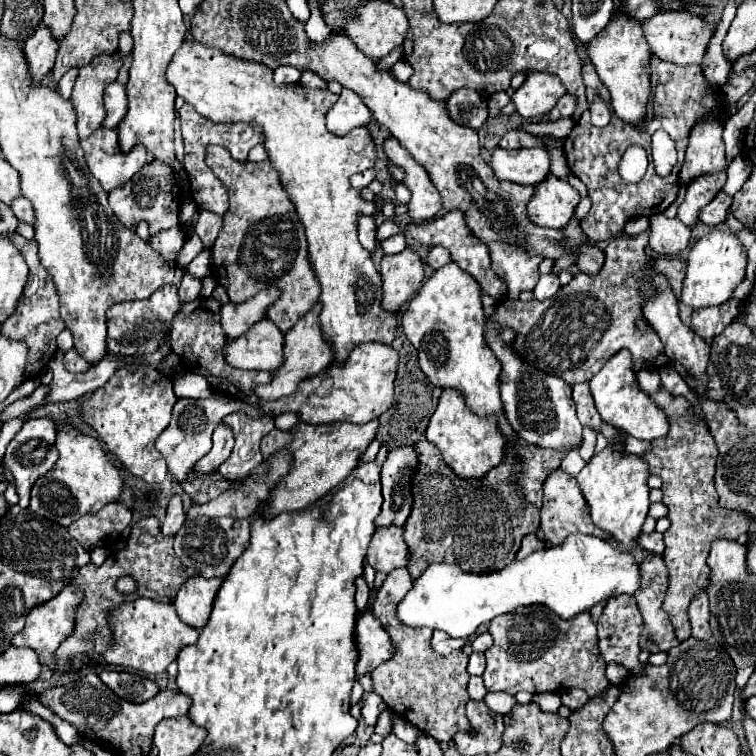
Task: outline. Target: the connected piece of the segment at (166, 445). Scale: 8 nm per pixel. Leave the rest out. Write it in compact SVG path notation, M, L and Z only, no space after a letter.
M211 395L208 399L178 399L172 409L170 425L158 435L156 449L164 455L168 463L168 471L174 475L176 481L184 481L194 467L194 463L204 457L212 447L212 433L222 417L234 411L246 411L249 417L259 417L260 411L256 411L252 405L242 403L240 399L232 399L227 395Z

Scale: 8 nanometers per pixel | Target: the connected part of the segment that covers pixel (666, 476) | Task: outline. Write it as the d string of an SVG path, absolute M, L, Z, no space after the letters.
M660 389L660 393L652 395L652 401L662 407L668 415L670 421L670 433L664 439L656 439L652 441L652 451L642 455L648 465L650 465L650 473L662 477L664 485L662 485L662 493L664 493L664 503L668 505L668 519L672 521L670 529L664 533L664 543L666 543L666 551L664 551L664 561L670 569L670 587L666 593L666 601L664 601L664 611L672 617L672 623L676 627L676 635L680 641L690 637L690 621L686 615L688 603L694 599L698 589L706 589L706 581L710 575L710 567L706 565L706 557L710 553L710 543L714 539L738 539L740 535L748 533L750 521L746 511L730 511L730 509L722 509L718 505L718 493L714 489L714 467L716 467L716 457L718 457L718 449L714 445L714 439L706 427L706 423L692 411L692 405L680 397L680 395L672 395L666 389Z

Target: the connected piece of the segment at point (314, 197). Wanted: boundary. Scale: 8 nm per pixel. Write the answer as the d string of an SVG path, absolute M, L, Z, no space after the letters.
M186 39L182 47L172 57L166 69L166 81L176 89L176 93L190 103L200 115L212 119L214 123L258 123L264 125L264 147L276 171L280 173L282 185L286 187L292 203L296 205L298 217L306 229L308 251L312 259L312 269L322 285L322 333L324 339L334 347L334 361L344 361L356 345L362 343L382 343L390 345L396 337L396 313L382 311L382 279L376 271L370 253L358 243L358 215L376 213L374 201L366 201L360 191L350 185L354 173L374 167L376 163L376 145L368 129L354 129L346 137L332 135L326 129L324 115L338 101L338 95L324 89L308 89L302 85L276 85L272 79L272 69L256 61L244 61L230 57L216 47L206 47L194 39Z

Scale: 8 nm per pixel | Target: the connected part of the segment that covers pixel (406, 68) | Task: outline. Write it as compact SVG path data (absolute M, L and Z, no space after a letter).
M399 60L392 66L392 74L399 81L406 82L413 74L413 68L407 62Z

